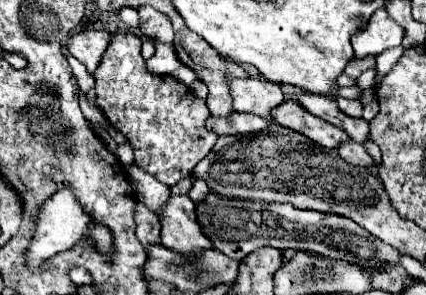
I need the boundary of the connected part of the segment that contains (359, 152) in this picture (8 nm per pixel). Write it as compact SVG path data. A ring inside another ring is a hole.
M351 139L345 141L345 143L341 143L339 149L337 149L337 153L339 153L339 157L343 161L347 161L351 165L367 165L367 167L371 167L371 163L373 163L373 159L367 155L365 147L359 145L359 143L355 143L355 141L351 141Z

